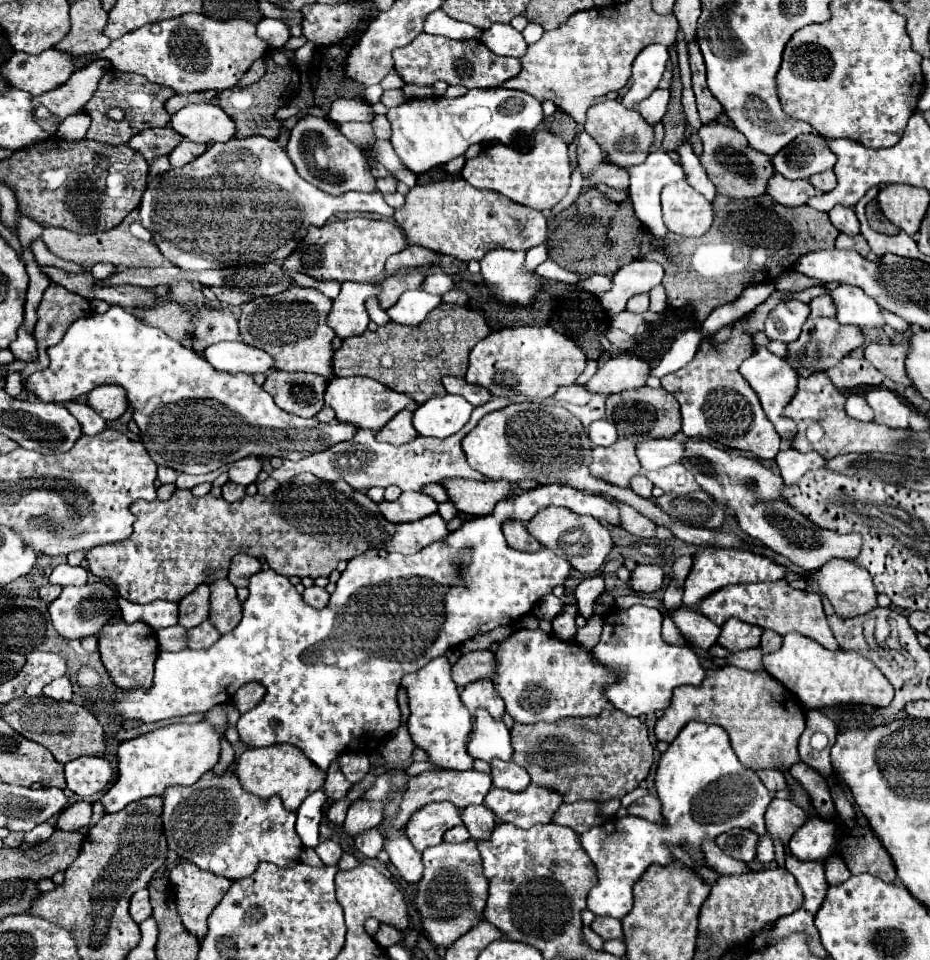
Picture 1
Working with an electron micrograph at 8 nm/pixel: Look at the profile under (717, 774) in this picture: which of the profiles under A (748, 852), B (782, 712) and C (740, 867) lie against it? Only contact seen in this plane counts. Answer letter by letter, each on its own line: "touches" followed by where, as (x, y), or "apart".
A: touches (739, 827)
B: touches (728, 738)
C: touches (703, 844)

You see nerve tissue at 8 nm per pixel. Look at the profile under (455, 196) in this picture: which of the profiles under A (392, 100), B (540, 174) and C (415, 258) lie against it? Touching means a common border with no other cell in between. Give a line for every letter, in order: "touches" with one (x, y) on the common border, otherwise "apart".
A: apart
B: touches (500, 194)
C: touches (424, 247)

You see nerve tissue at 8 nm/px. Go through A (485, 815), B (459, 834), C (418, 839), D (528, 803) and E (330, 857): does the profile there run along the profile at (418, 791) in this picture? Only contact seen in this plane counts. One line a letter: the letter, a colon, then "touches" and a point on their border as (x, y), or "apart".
A: touches (472, 804)
B: apart
C: touches (432, 803)
D: touches (487, 794)
E: apart

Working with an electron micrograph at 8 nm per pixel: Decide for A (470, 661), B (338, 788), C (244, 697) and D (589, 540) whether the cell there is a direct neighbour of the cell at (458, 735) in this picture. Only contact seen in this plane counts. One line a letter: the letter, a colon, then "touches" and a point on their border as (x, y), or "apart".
A: touches (452, 677)
B: touches (329, 765)
C: touches (247, 684)
D: touches (567, 508)

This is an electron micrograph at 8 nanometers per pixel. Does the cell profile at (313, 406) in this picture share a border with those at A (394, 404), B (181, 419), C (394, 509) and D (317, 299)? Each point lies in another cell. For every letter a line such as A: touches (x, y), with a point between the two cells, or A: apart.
A: touches (324, 392)
B: touches (282, 408)
C: apart
D: touches (301, 371)

